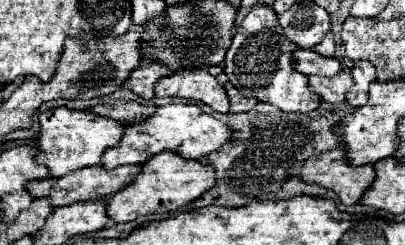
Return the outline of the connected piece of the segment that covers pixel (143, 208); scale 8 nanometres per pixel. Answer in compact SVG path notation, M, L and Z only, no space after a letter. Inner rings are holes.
M162 152L152 156L136 176L136 180L126 186L124 190L116 192L112 198L108 198L108 216L114 222L132 222L144 214L158 214L158 212L172 212L178 210L192 200L196 200L200 194L208 192L210 186L216 182L216 170L212 166L204 166L198 160L184 158L176 152Z

